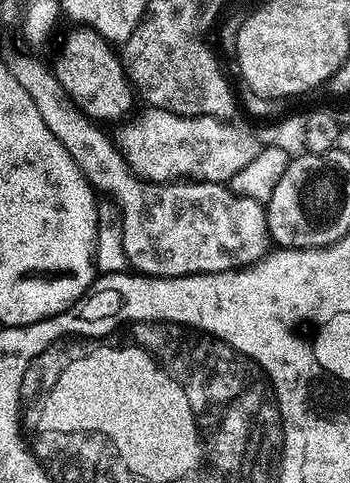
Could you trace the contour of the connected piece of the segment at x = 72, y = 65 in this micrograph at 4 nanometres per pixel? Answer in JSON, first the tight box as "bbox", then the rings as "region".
{"bbox":[53,25,133,120],"region":[[[79,25],[75,28],[76,31],[64,37],[59,47],[59,56],[53,62],[57,81],[61,81],[65,93],[69,93],[69,97],[90,119],[120,120],[128,114],[126,111],[130,109],[133,100],[133,88],[127,81],[120,56],[116,48],[91,26]]]}

